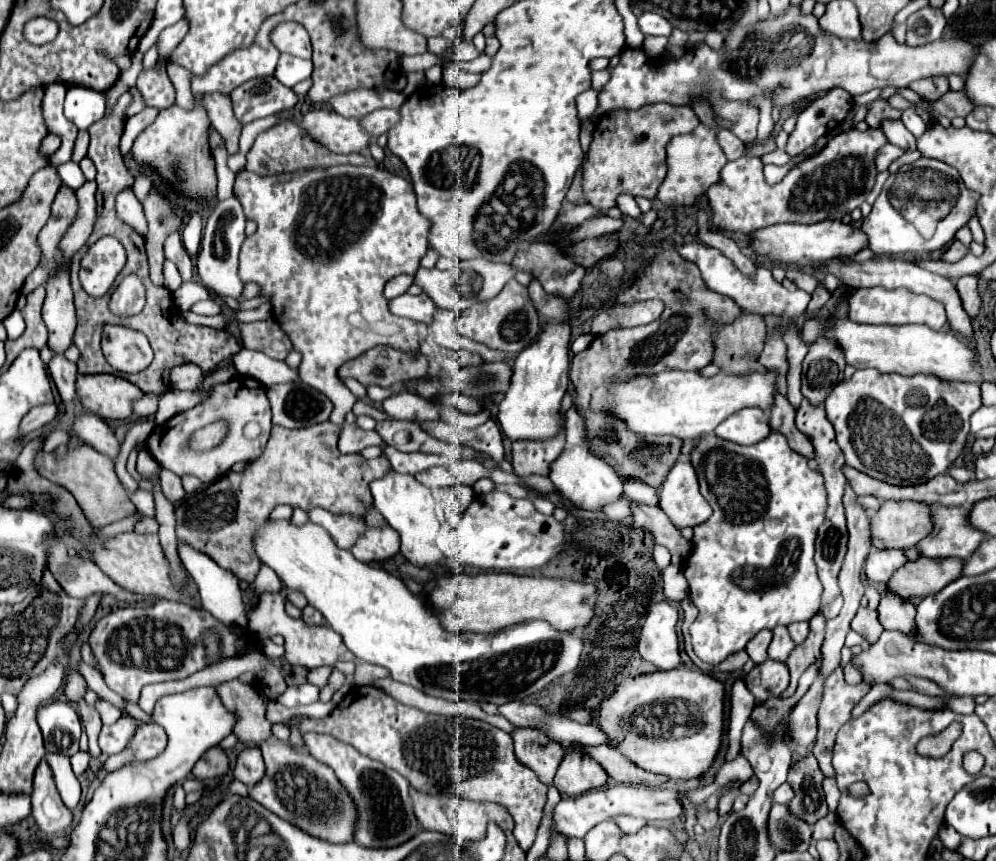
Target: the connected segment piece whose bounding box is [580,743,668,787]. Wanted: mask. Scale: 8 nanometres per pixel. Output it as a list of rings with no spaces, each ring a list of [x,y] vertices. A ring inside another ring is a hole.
[[[582,745],[580,749],[584,755],[590,755],[592,759],[596,759],[596,763],[608,773],[608,777],[616,783],[630,783],[630,785],[648,785],[648,787],[660,787],[664,783],[668,783],[668,779],[662,775],[654,775],[654,773],[646,773],[642,769],[638,769],[636,765],[632,765],[624,755],[618,755],[618,751],[610,751],[610,747],[606,745]]]

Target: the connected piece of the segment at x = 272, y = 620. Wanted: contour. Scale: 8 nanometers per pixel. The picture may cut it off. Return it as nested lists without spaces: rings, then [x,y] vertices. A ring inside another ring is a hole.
[[[282,589],[282,593],[274,595],[274,597],[260,597],[258,599],[258,607],[254,607],[254,611],[248,615],[248,625],[250,625],[250,633],[254,637],[272,637],[272,635],[282,635],[286,639],[284,649],[286,649],[286,661],[290,665],[304,665],[304,667],[334,667],[338,661],[356,661],[354,653],[346,649],[346,645],[342,643],[342,637],[326,627],[306,627],[300,619],[292,619],[284,613],[284,603],[286,603],[286,589]]]

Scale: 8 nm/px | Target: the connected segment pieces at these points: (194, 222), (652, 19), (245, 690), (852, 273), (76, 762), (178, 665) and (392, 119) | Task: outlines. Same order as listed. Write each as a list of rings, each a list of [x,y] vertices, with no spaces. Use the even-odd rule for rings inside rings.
[[[195,213],[191,216],[188,225],[185,226],[182,231],[182,237],[184,237],[184,245],[190,253],[190,257],[196,257],[198,255],[198,247],[200,247],[202,234],[202,220],[200,213]]]
[[[644,13],[640,19],[640,29],[642,33],[646,35],[670,35],[672,33],[672,27],[670,23],[666,23],[666,19],[662,19],[660,15],[654,15],[654,13]]]
[[[232,679],[230,683],[220,683],[216,691],[222,703],[238,715],[234,733],[240,741],[260,743],[272,735],[270,723],[264,717],[268,699],[262,695],[262,689],[246,685],[240,679]]]
[[[882,257],[882,259],[870,259],[862,265],[858,263],[852,263],[852,265],[840,265],[838,261],[832,261],[828,267],[822,267],[820,263],[812,263],[814,267],[818,267],[820,271],[832,271],[834,275],[838,275],[840,283],[842,285],[852,285],[852,287],[886,287],[886,289],[908,289],[912,293],[918,293],[918,295],[928,295],[930,299],[936,299],[940,303],[944,303],[946,307],[946,317],[948,317],[948,325],[958,331],[968,343],[974,339],[974,327],[972,327],[972,321],[970,317],[966,315],[964,307],[962,307],[962,301],[960,301],[960,295],[956,291],[956,285],[946,279],[946,277],[940,277],[940,275],[934,275],[922,267],[918,267],[916,263],[912,261],[902,261],[902,259],[896,259],[896,257]]]
[[[76,753],[72,759],[72,769],[76,775],[82,775],[86,769],[88,769],[88,761],[90,761],[90,755],[88,753]]]
[[[158,601],[156,605],[124,607],[104,615],[90,631],[88,643],[104,673],[106,685],[128,701],[138,701],[144,685],[186,679],[188,675],[206,667],[206,651],[202,631],[214,627],[222,637],[222,655],[238,657],[242,651],[240,639],[228,631],[218,619],[204,609],[194,609],[178,601]]]
[[[378,109],[378,111],[362,117],[362,129],[368,135],[378,137],[378,135],[386,133],[398,119],[400,119],[400,115],[396,109]]]

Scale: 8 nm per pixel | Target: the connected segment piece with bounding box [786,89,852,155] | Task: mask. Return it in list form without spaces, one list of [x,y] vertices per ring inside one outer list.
[[[834,89],[828,91],[826,95],[814,97],[808,109],[798,113],[798,123],[788,139],[786,153],[788,155],[804,153],[804,149],[808,149],[818,137],[828,135],[830,131],[840,127],[850,109],[852,99],[842,89]]]

